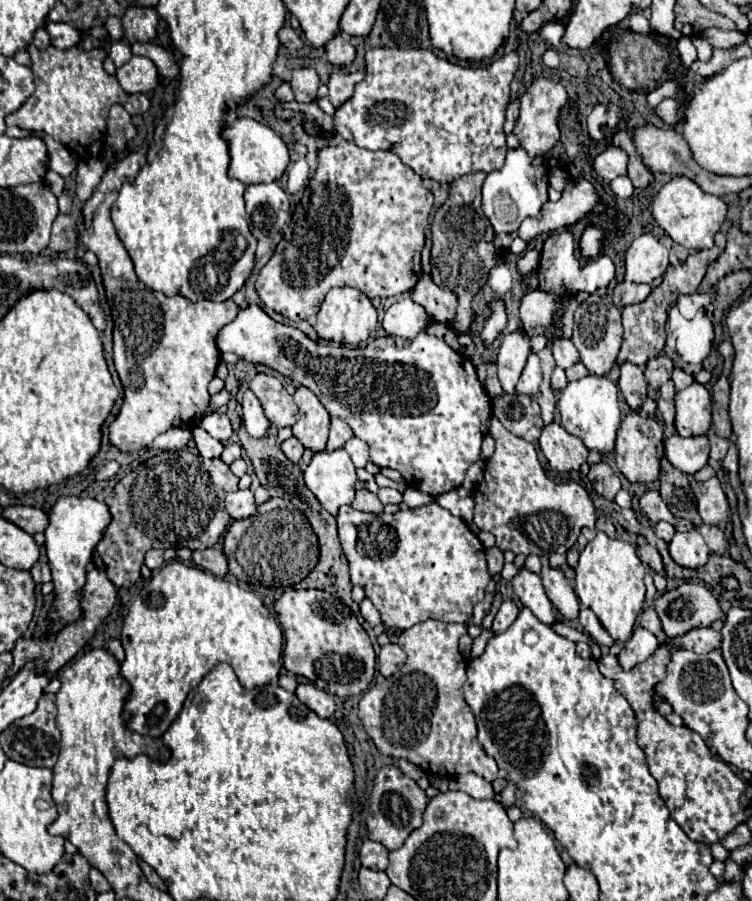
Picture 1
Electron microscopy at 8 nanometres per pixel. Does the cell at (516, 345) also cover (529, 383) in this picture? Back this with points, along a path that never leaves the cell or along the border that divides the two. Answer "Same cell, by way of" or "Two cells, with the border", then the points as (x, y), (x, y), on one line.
Two cells, with the border (515, 393), (516, 384), (519, 382), (521, 373), (524, 371), (526, 362), (528, 361), (528, 356), (530, 356), (530, 354), (532, 353)

